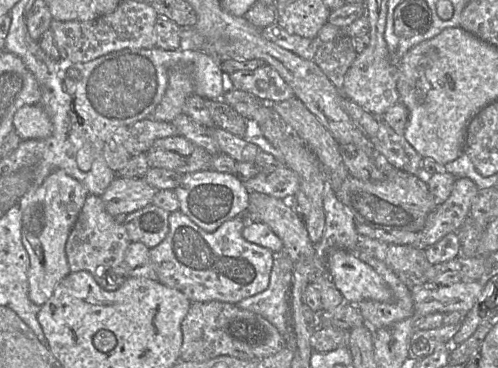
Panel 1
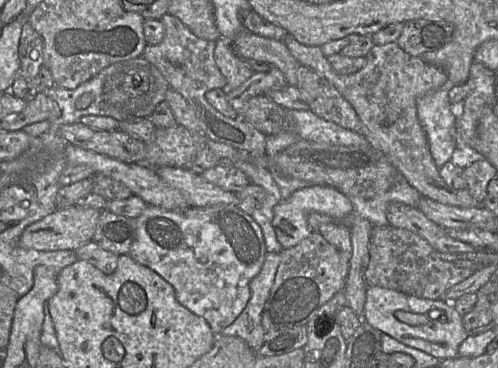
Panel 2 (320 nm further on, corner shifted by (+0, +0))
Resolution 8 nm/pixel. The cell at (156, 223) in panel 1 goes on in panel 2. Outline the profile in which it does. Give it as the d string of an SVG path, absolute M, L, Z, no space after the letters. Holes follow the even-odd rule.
M104 210L100 213L92 241L117 256L129 255L136 229L136 219Z

